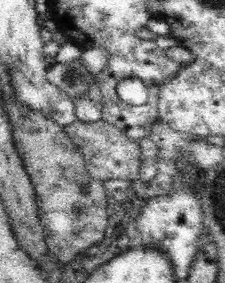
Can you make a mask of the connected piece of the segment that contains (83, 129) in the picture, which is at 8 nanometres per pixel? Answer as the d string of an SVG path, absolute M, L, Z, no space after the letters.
M98 120L94 123L74 122L63 130L69 139L78 146L83 154L89 175L96 180L105 181L110 179L120 179L133 181L139 178L140 170L140 145L138 142L130 140L120 129Z

